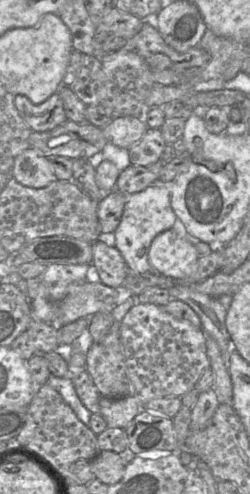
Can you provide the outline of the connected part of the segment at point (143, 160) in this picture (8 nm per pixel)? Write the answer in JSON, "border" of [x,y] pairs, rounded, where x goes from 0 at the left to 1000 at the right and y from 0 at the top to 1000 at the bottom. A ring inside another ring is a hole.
{"border":[[[592,259],[572,277],[512,302],[524,334],[596,336],[648,318],[668,294],[640,261]]]}

